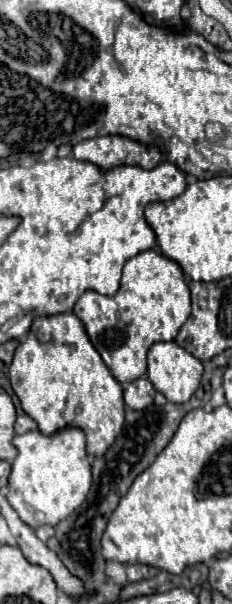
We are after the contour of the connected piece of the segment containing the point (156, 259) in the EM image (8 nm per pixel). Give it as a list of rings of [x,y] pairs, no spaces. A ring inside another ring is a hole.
[[[149,249],[125,263],[121,287],[113,297],[85,291],[75,303],[73,313],[85,325],[89,341],[99,351],[113,377],[121,385],[127,385],[147,373],[147,351],[153,343],[175,339],[177,331],[191,315],[191,299],[181,267]]]

